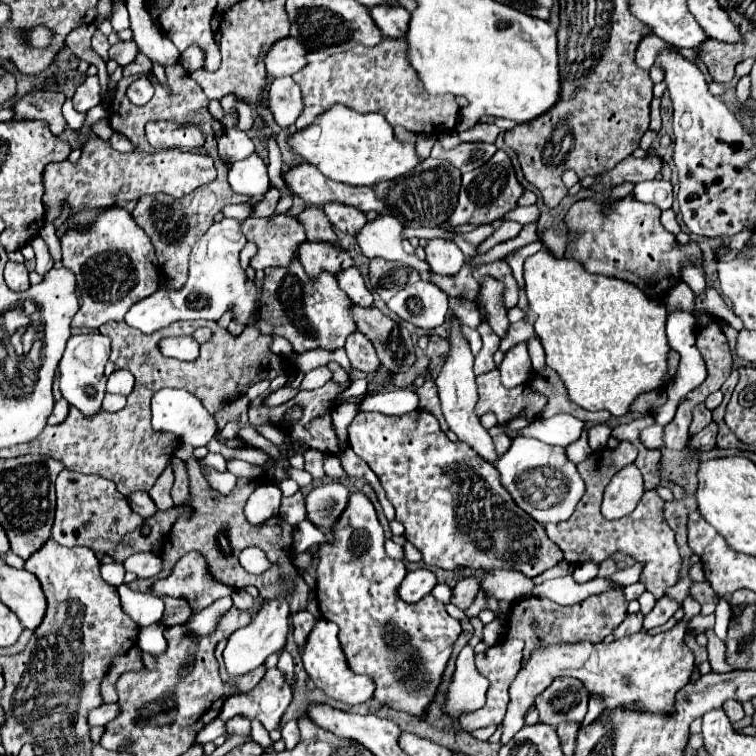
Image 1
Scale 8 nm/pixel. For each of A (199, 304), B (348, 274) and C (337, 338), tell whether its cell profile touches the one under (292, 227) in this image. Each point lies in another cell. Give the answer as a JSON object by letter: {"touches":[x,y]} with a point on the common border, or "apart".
{"A":{"touches":[242,232]},"B":"apart","C":{"touches":[282,266]}}

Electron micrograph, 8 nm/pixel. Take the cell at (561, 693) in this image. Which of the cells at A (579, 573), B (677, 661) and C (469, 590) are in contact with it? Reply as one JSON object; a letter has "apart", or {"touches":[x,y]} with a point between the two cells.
{"A":"apart","B":{"touches":[562,676]},"C":"apart"}

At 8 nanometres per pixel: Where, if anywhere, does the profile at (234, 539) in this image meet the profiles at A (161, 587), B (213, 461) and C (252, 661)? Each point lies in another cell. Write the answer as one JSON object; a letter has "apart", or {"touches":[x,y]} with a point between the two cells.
{"A":{"touches":[209,572]},"B":{"touches":[198,465]},"C":{"touches":[274,597]}}

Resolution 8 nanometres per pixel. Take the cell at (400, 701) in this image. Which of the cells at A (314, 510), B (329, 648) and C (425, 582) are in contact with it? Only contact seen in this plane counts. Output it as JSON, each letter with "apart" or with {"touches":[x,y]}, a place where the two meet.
{"A":{"touches":[340,513]},"B":{"touches":[345,656]},"C":{"touches":[407,599]}}

